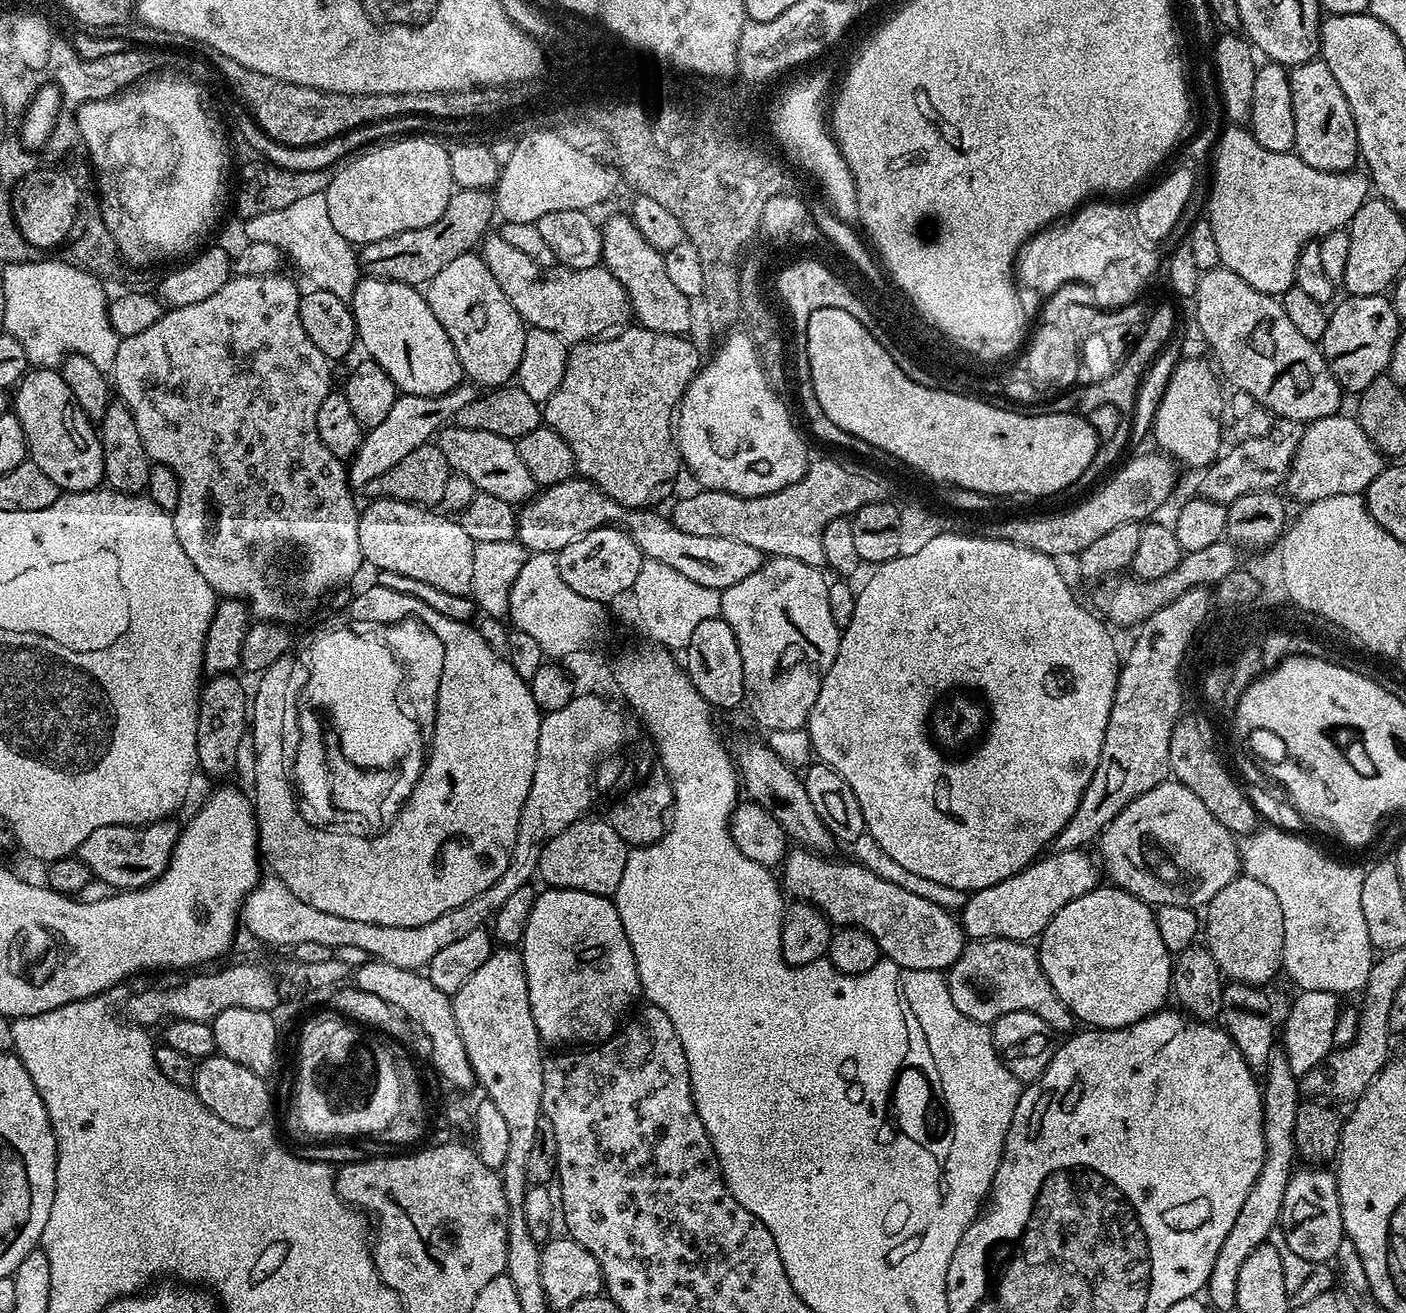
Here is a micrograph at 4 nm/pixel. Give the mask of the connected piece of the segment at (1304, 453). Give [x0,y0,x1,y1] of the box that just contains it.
[1286,414,1386,506]

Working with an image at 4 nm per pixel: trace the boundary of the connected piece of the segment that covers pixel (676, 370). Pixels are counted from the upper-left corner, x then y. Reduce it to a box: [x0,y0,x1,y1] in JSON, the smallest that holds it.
[542,327,702,510]

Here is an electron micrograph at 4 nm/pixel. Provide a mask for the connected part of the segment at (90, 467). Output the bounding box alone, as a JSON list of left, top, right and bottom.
[14,366,105,493]

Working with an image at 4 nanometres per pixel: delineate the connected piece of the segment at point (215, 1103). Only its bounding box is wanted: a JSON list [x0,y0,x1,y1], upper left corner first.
[194,1054,272,1128]

